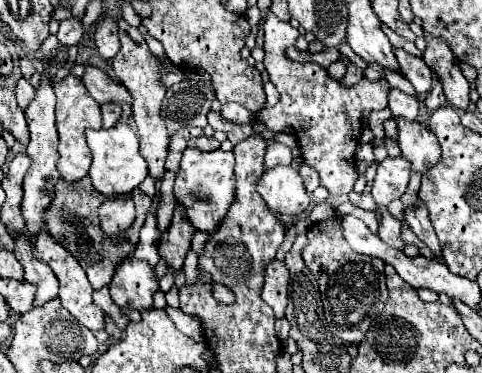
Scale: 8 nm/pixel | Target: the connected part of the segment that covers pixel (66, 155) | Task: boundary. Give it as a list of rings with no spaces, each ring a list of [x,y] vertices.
[[[65,77],[59,85],[55,85],[57,95],[57,131],[59,131],[59,161],[57,169],[61,173],[61,179],[65,181],[79,181],[89,173],[91,165],[91,153],[87,149],[85,141],[85,129],[99,129],[101,127],[101,109],[95,99],[87,93],[79,77]]]

